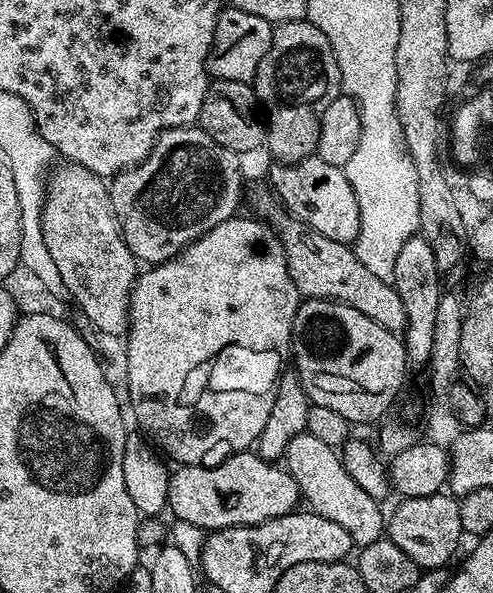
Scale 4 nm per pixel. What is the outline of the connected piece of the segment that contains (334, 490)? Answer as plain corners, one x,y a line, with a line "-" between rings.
301,433
289,444
285,469
295,477
302,501
311,505
308,506
310,513
325,516
325,520
333,520
333,524
341,524
356,547
373,544
384,535
385,512
383,514
380,508
382,505
358,486
349,472
345,472
345,464
336,447
317,440
317,436
312,434

